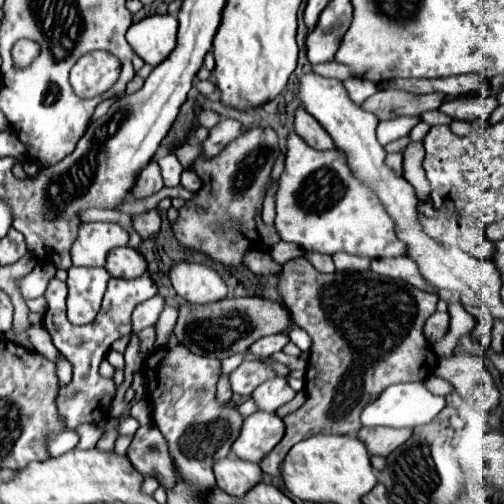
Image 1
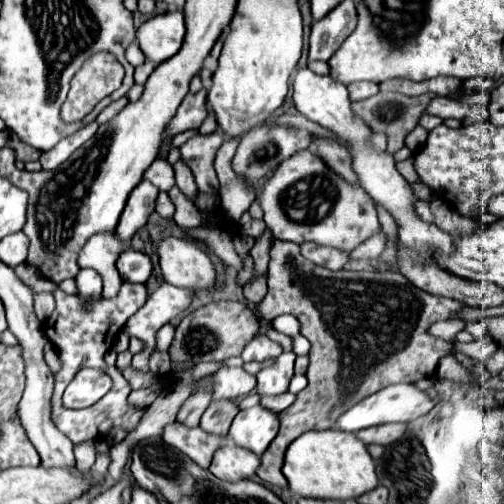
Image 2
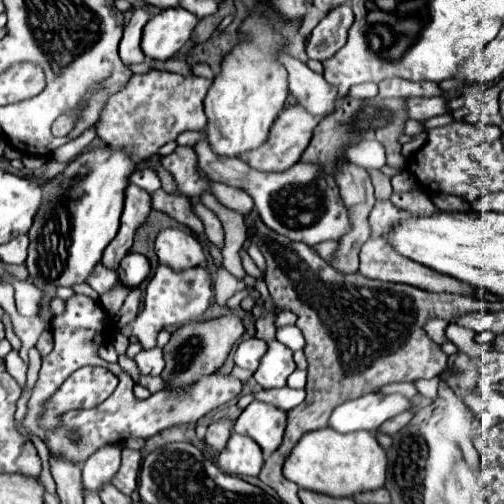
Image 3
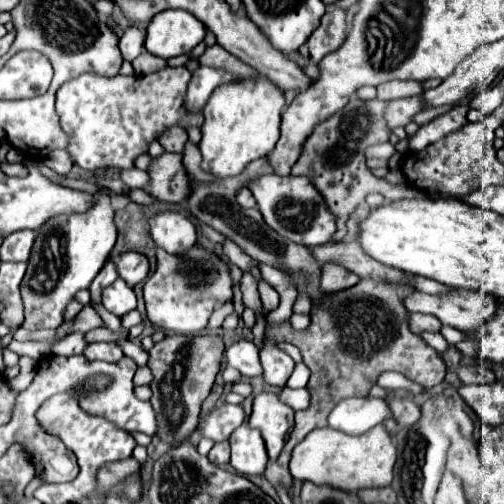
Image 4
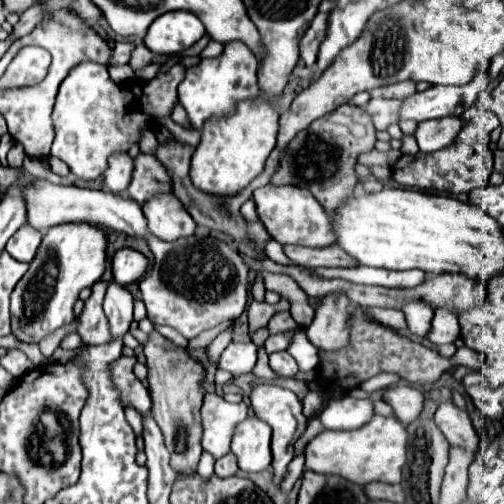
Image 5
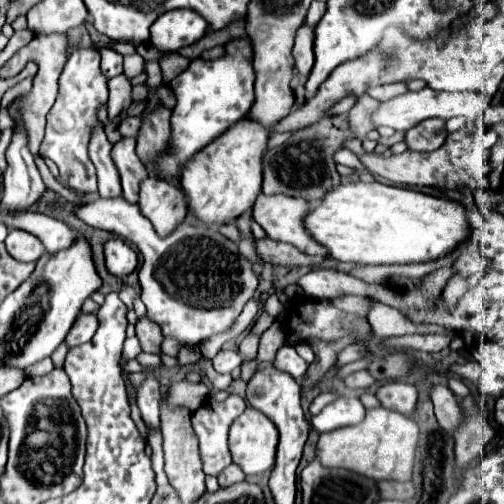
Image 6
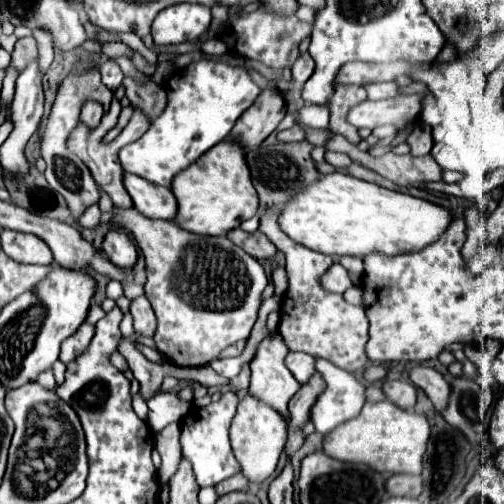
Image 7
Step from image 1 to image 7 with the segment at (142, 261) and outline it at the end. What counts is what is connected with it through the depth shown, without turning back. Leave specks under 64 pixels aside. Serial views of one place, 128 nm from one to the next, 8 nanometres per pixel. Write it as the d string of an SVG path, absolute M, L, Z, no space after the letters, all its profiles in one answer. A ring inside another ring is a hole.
M110 230L104 236L104 254L120 268L132 268L138 260L138 248L124 230Z

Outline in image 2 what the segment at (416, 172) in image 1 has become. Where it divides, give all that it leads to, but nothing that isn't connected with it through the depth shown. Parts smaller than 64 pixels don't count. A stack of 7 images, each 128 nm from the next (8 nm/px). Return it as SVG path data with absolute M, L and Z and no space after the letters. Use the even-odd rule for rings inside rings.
M413 157L397 163L397 169L409 184L420 181L414 168Z

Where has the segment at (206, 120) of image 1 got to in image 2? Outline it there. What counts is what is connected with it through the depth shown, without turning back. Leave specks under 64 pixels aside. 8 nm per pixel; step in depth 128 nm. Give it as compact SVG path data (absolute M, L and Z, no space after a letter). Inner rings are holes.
M202 88L196 94L188 92L184 96L182 104L178 106L174 118L168 122L168 126L164 130L164 136L172 138L172 136L176 136L180 132L196 130L206 120L206 116L208 116L208 112L206 112L206 90Z

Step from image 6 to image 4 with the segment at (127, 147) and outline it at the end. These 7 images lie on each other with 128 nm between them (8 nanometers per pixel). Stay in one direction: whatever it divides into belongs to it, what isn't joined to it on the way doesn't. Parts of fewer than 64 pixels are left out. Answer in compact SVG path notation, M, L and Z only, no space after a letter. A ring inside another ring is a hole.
M164 152L162 156L152 158L146 172L150 180L144 190L152 198L168 204L184 204L184 198L190 192L190 184L180 154Z

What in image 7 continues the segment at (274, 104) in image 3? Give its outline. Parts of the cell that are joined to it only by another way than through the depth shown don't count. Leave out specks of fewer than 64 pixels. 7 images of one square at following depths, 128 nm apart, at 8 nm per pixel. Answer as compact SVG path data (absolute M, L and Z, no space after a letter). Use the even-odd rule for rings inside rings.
M222 140L216 148L204 152L196 164L190 164L172 180L170 188L178 202L178 212L174 216L176 226L200 236L222 236L254 216L258 208L258 196L248 176L244 152L230 140Z

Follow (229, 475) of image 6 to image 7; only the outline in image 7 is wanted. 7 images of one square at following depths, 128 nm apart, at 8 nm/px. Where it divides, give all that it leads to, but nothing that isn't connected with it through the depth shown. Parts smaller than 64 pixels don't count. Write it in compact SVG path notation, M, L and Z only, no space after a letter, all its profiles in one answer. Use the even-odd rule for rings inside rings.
M236 474L236 476L216 484L216 494L218 496L224 496L228 492L246 492L246 490L248 490L248 480L242 474Z

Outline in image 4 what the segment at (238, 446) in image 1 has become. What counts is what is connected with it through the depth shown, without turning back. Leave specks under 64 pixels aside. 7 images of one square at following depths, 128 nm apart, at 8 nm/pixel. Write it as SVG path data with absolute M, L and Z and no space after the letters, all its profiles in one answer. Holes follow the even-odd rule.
M262 392L254 398L248 424L262 432L270 462L276 462L294 424L294 410L280 400L278 392Z

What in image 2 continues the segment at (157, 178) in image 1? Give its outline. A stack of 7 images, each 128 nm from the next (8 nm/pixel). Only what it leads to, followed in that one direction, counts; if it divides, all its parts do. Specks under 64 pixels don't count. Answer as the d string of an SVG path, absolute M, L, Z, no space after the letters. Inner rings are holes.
M142 180L130 194L126 208L120 216L120 222L114 230L116 240L128 248L132 236L138 232L138 228L142 228L148 220L148 216L154 212L154 202L158 196L158 188L152 186L148 180Z

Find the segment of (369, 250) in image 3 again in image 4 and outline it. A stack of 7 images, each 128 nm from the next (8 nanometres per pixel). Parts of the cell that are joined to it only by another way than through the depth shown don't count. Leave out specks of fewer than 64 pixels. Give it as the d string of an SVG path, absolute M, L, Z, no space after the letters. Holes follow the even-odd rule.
M342 240L342 242L328 242L324 246L314 246L310 248L312 256L316 258L318 264L340 264L344 268L348 268L350 272L358 274L360 278L372 276L372 278L382 278L382 280L390 280L390 282L400 282L404 278L404 272L396 270L396 268L388 268L376 260L372 260L370 256L366 256L362 252L362 248L352 240Z

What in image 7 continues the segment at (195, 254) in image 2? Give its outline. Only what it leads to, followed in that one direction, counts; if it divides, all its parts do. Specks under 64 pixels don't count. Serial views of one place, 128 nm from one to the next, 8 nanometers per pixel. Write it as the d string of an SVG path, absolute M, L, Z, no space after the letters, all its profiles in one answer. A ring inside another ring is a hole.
M124 172L124 188L130 194L134 208L146 218L172 220L176 216L176 198L170 188L156 186L136 174Z

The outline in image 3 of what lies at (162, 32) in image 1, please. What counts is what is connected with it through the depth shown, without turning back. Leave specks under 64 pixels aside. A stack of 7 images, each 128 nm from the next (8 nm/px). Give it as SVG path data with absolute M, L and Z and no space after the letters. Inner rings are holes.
M168 8L168 10L162 10L160 14L156 14L144 26L144 32L142 32L142 50L152 60L168 60L168 58L174 58L182 48L186 48L186 46L192 44L192 36L194 36L196 26L198 26L198 18L192 12L184 10L184 8Z

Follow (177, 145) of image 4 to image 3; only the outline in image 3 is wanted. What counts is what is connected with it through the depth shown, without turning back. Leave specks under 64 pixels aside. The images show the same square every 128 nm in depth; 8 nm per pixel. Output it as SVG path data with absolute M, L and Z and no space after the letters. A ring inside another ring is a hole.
M186 131L177 136L176 143L178 146L193 146L198 140L204 138L205 134L202 132Z

